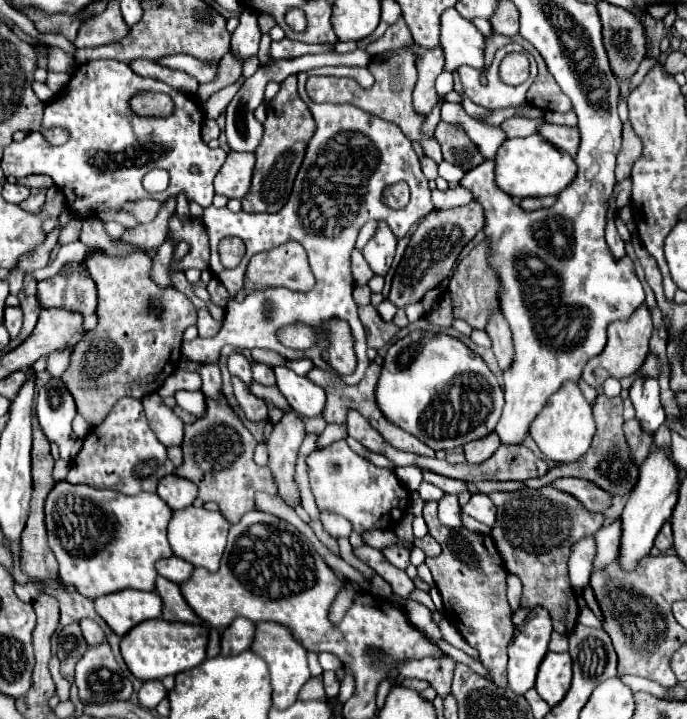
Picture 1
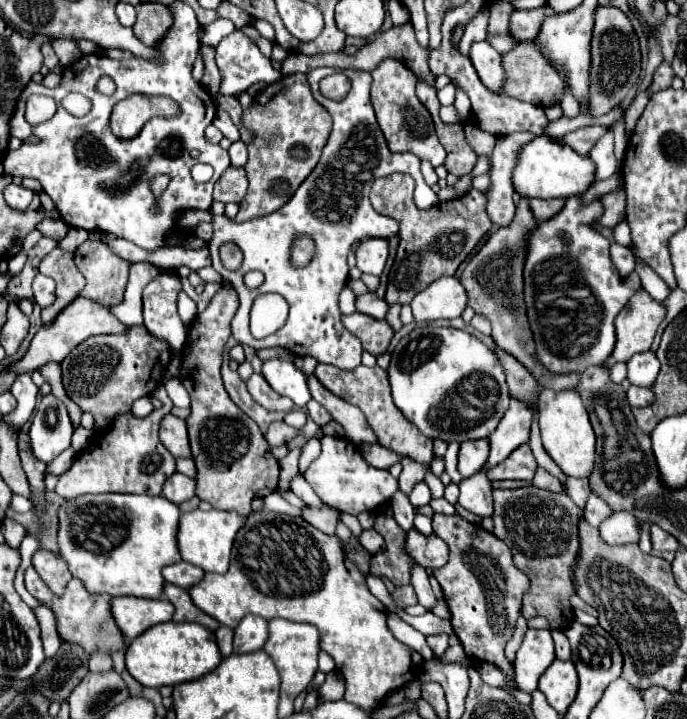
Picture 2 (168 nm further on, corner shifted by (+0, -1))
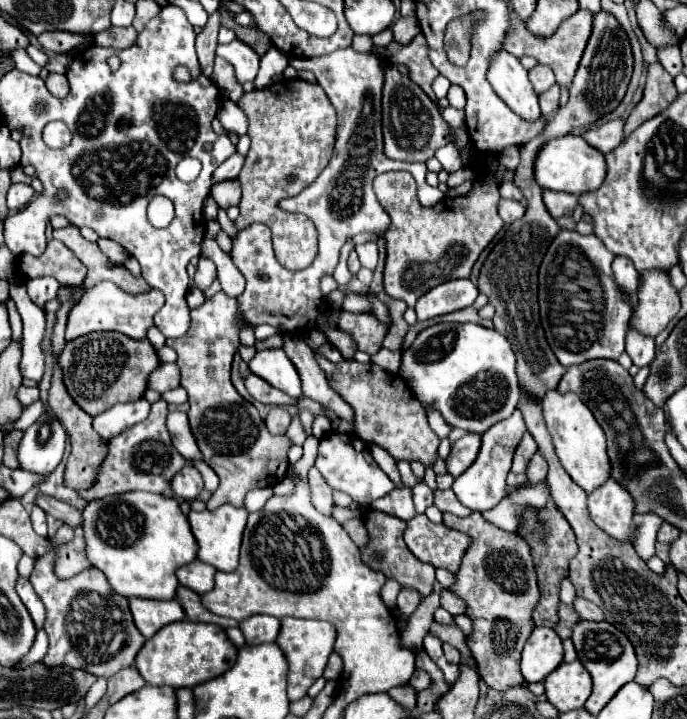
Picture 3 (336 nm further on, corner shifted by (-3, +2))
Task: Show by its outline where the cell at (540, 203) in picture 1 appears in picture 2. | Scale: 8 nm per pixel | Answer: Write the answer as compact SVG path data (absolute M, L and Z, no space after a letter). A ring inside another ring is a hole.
M529 200L529 206L531 206L531 212L535 216L535 220L549 220L551 216L555 216L561 208L563 208L565 200Z

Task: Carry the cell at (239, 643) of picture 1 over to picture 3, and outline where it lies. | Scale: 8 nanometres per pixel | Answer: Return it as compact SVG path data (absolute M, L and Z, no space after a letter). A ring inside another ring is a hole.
M252 615L250 619L240 621L240 629L248 645L260 645L276 641L280 631L280 621L270 615Z

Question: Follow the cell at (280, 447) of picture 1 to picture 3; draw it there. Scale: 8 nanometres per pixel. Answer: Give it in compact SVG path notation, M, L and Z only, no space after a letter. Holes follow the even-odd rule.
M272 407L268 417L266 417L266 427L272 435L282 435L286 433L290 425L290 413L284 407Z

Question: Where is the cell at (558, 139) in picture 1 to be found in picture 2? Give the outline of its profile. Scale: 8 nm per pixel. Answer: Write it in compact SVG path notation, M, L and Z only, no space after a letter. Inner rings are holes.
M585 126L585 128L577 128L575 132L565 134L563 142L571 146L577 154L587 156L593 144L603 136L603 132L605 132L605 126Z

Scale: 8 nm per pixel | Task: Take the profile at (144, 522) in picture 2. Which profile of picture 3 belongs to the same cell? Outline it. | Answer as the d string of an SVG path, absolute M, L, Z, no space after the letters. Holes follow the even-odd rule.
M122 493L92 501L84 509L84 535L86 535L86 553L92 567L100 569L116 593L124 597L146 597L146 599L174 599L178 577L176 569L188 565L196 559L198 543L190 531L190 523L180 511L174 497L156 495L156 493Z

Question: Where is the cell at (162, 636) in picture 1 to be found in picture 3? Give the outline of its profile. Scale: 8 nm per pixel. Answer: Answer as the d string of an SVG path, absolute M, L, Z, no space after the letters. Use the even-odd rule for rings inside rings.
M186 619L182 623L184 625L170 623L162 627L140 649L136 657L136 667L148 685L168 685L174 689L196 687L226 673L236 663L238 649L232 645L222 627L212 623L186 625Z

